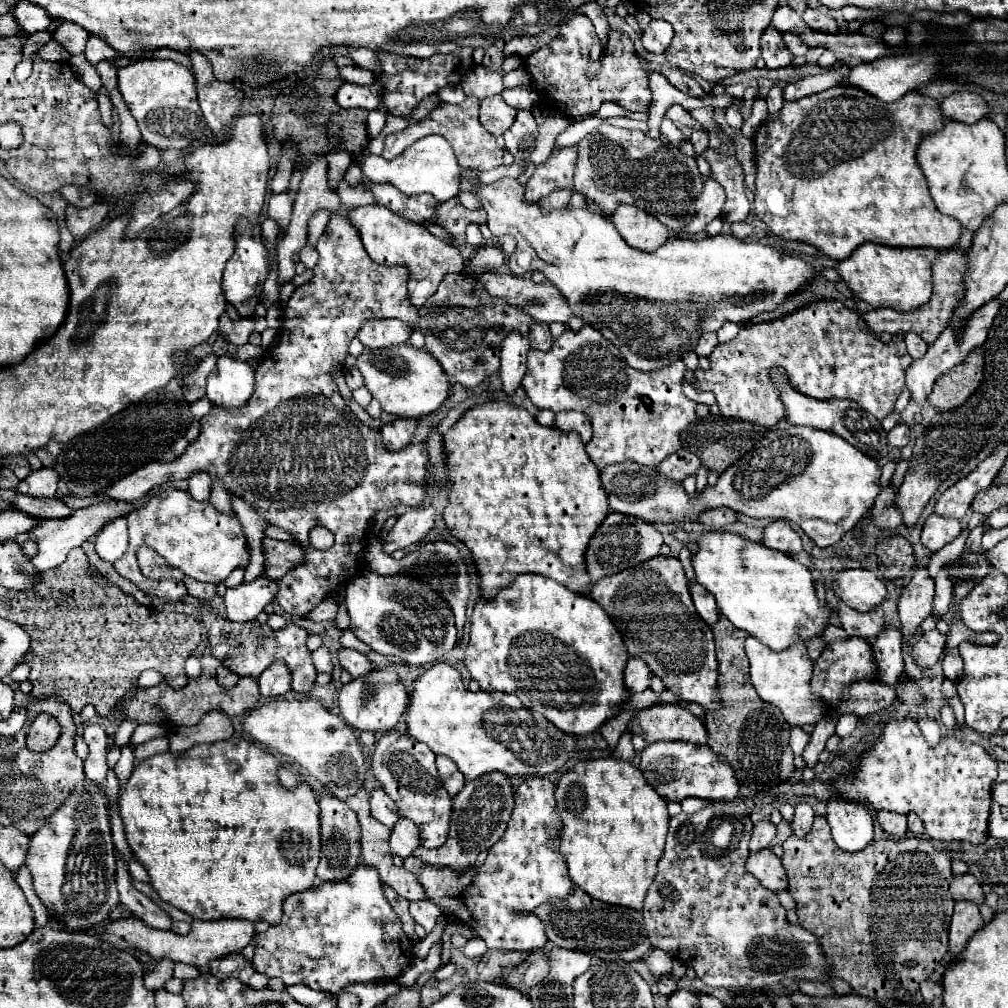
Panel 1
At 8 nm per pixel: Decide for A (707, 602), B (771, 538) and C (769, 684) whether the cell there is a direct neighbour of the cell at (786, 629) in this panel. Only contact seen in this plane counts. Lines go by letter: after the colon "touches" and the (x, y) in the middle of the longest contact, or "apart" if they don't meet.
A: touches (709, 592)
B: touches (775, 549)
C: touches (772, 648)

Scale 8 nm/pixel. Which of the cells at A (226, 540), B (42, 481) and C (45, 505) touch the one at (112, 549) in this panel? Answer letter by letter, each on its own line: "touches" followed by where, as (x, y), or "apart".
A: touches (128, 540)
B: apart
C: apart

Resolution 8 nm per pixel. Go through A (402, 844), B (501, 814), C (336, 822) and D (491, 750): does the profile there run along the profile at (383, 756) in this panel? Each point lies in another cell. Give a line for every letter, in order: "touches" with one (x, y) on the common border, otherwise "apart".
A: touches (416, 825)
B: touches (447, 833)
C: apart
D: touches (422, 743)

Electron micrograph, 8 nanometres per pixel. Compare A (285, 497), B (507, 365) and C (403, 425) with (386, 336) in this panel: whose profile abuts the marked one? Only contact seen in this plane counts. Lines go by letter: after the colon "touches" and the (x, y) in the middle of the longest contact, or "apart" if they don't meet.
A: touches (385, 318)
B: apart
C: apart

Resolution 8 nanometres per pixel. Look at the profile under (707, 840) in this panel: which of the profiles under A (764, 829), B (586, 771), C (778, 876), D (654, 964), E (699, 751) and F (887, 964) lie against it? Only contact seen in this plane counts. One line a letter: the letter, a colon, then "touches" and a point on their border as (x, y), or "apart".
A: touches (749, 838)
B: touches (657, 863)
C: touches (755, 876)
D: touches (663, 950)
E: touches (726, 801)
F: touches (818, 943)

